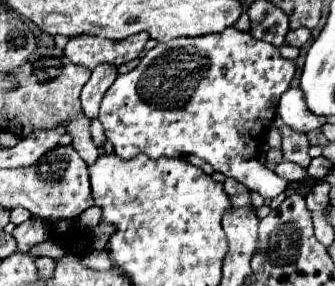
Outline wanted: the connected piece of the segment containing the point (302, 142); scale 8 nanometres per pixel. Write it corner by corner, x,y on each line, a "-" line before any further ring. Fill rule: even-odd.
277,117
277,121
275,121
275,127
281,129
281,135
283,135
283,145
281,145
283,159
285,159
285,161
295,161
297,165
307,167
309,161
311,161
307,135
289,129
287,125
283,125
283,121
281,121
279,117

